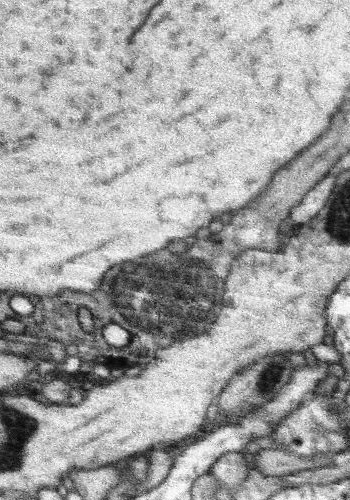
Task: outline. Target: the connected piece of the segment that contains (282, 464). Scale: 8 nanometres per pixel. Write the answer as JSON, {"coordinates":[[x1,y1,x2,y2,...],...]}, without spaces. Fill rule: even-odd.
{"coordinates":[[261,449,250,456,250,464,264,475,283,476,299,471,327,467,333,464,332,456,317,458,299,458,295,454,279,450]]}

